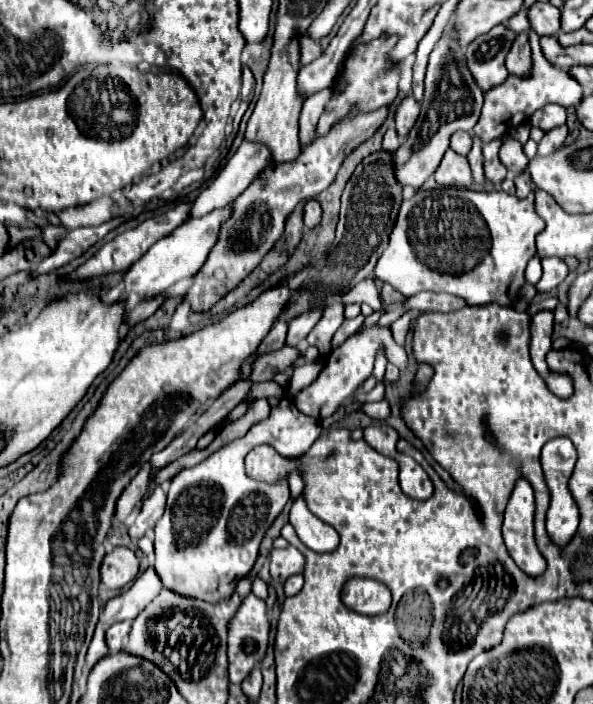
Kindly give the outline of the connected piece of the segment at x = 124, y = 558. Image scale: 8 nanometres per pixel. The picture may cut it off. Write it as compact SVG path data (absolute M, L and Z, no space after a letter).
M114 548L112 554L106 554L100 566L102 584L110 590L120 590L130 584L138 574L138 558L130 548Z

